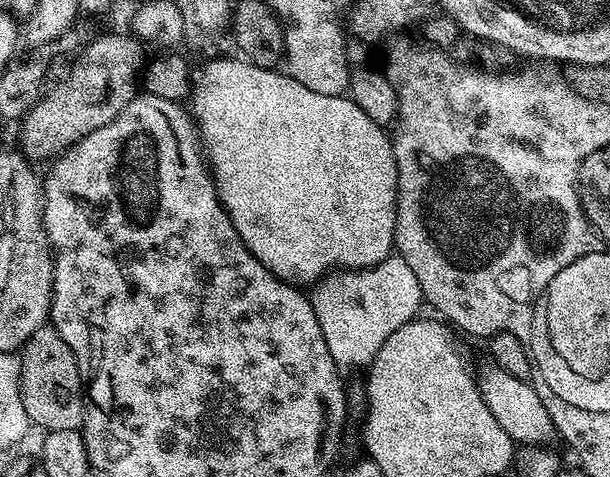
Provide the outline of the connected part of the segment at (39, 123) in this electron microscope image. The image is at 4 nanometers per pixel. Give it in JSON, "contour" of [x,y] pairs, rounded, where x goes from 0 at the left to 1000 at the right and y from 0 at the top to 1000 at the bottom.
{"contour":[[[177,67],[172,75],[154,78],[134,101],[116,119],[111,153],[87,184],[84,178],[31,254],[30,310],[48,338],[77,338],[141,289],[141,281],[174,264],[174,256],[187,256],[226,199],[226,161],[239,134],[239,101],[221,75]]]}

